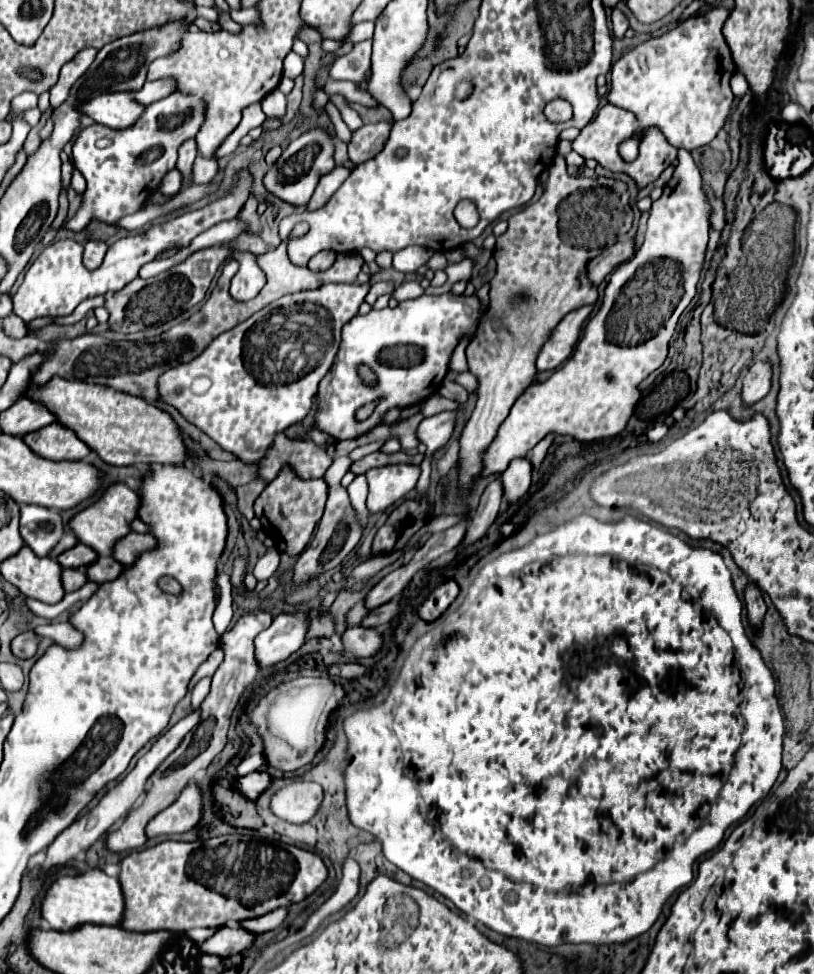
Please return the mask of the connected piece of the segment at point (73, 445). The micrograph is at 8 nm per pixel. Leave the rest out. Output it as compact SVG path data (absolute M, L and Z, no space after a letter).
M52 423L34 433L28 433L24 437L24 443L36 455L40 455L44 459L54 459L54 461L60 461L60 459L78 461L90 453L90 449L74 435L74 431L70 431L58 423Z

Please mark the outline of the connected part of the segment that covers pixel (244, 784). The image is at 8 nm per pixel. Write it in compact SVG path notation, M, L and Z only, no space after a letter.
M256 771L256 773L250 773L246 777L238 777L234 781L234 789L238 793L242 793L246 799L254 801L258 797L258 793L262 793L262 789L266 789L270 783L270 775L264 773L264 771Z

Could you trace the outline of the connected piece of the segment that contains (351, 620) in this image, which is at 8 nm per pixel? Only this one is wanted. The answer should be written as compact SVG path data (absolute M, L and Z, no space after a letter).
M360 601L356 607L350 609L350 613L348 613L348 625L350 625L350 627L356 627L366 615L368 615L368 609L364 609L364 607L362 607L362 601Z

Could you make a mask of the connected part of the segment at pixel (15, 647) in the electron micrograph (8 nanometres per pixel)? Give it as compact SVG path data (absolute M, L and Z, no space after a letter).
M26 631L26 633L20 633L18 637L12 639L10 649L12 649L12 653L14 653L18 659L28 659L28 657L34 657L36 647L38 647L38 641L40 641L40 637L38 637L36 633Z

